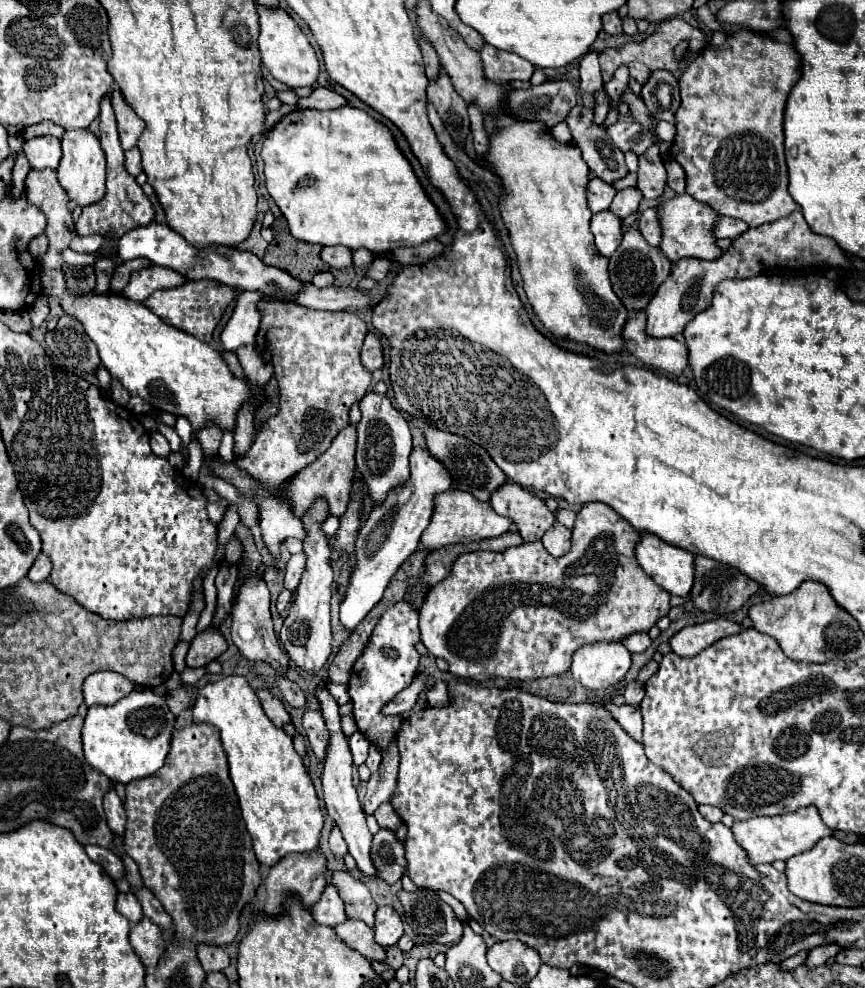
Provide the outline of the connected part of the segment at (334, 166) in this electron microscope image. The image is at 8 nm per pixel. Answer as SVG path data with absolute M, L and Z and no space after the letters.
M340 107L340 109L330 109L330 111L312 111L312 109L304 109L304 111L294 111L288 117L284 117L274 129L268 131L262 151L260 151L262 159L264 159L264 175L266 175L266 189L270 193L270 197L276 201L276 205L280 207L282 215L288 221L290 233L300 239L300 241L308 241L308 243L318 243L318 245L348 245L352 251L354 249L368 249L372 253L390 253L396 247L412 247L412 245L420 245L424 241L436 239L440 233L446 231L446 223L444 219L438 215L434 203L428 199L428 195L424 193L424 189L420 187L410 163L404 159L404 155L398 151L396 141L392 137L392 133L388 131L386 125L378 123L374 117L370 117L366 111L360 111L356 107Z

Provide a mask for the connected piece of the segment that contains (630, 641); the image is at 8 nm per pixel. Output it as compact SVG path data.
M632 633L626 639L622 639L622 643L630 653L642 653L642 651L646 651L650 647L652 641L650 641L648 633Z

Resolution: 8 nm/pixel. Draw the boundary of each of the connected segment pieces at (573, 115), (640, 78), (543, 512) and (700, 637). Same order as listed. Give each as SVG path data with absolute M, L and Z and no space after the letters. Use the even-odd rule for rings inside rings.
M578 103L568 113L566 123L570 127L574 143L582 149L584 161L598 179L614 183L616 179L628 175L624 153L614 145L606 129L594 123L594 109Z
M632 61L632 65L630 65L630 75L632 75L640 85L644 85L644 81L648 81L650 69L648 69L644 63L640 63L640 61Z
M516 483L502 485L492 495L490 505L498 515L508 517L518 527L524 541L540 541L554 523L552 511L546 507L544 499L534 491L524 491L524 487Z
M714 619L714 621L684 627L670 639L670 645L676 655L692 657L700 653L702 649L706 649L708 645L712 645L714 641L728 637L728 635L736 635L740 631L742 631L742 625L738 625L736 621Z

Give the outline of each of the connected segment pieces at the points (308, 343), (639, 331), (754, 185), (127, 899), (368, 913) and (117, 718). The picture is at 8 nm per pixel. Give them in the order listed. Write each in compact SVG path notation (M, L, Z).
M260 301L258 309L262 313L266 343L272 353L270 361L274 365L274 375L280 385L280 411L276 417L264 423L252 449L244 457L238 457L234 463L238 465L238 469L244 469L244 473L252 475L252 479L258 483L254 495L258 499L260 509L262 541L268 547L272 561L280 561L280 545L284 539L304 539L302 521L296 515L292 515L292 505L288 505L288 499L284 497L284 487L296 473L300 473L300 469L308 467L330 447L332 439L348 425L350 405L366 395L372 375L360 363L360 349L368 329L358 315L348 311L316 311L304 309L302 305L288 305L280 301Z
M636 311L630 313L624 329L622 339L626 349L640 359L646 367L652 367L660 373L682 375L684 367L688 365L688 349L678 339L656 339L646 337L646 313Z
M736 29L726 43L712 47L710 43L688 63L678 85L682 103L676 111L676 137L670 155L686 173L686 193L696 201L710 205L716 213L742 219L750 227L788 217L796 209L796 201L788 193L788 173L784 159L784 107L790 89L802 75L802 59L798 51L768 35L752 29Z
M118 893L118 901L116 901L116 909L132 923L138 923L144 915L140 909L140 901L136 899L134 893Z
M338 869L330 873L328 883L338 889L340 899L346 905L346 913L350 919L364 921L366 925L374 927L374 913L376 913L376 903L368 891L368 887L360 881L354 879L346 869Z
M132 691L114 705L92 705L82 727L82 743L86 761L114 783L130 783L134 779L156 773L168 755L174 731L174 715L164 697L152 691Z

